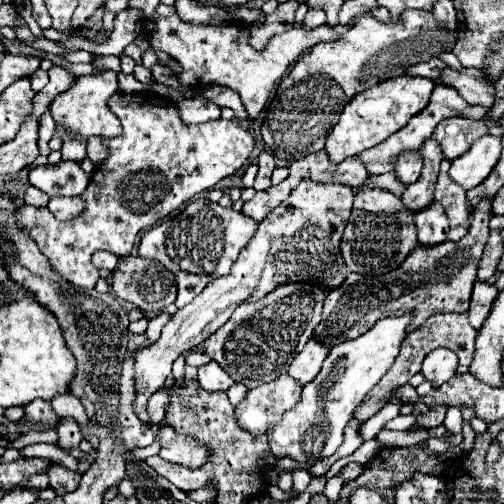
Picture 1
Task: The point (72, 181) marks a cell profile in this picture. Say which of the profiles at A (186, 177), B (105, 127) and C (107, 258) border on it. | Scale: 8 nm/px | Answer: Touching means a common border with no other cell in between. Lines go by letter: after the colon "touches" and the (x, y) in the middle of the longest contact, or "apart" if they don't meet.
A: touches (87, 185)
B: apart
C: apart

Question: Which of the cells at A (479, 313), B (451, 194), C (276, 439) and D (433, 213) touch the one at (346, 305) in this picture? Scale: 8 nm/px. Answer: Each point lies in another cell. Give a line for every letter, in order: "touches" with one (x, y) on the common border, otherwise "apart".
A: touches (470, 296)
B: touches (462, 236)
C: touches (374, 324)
D: touches (432, 245)

